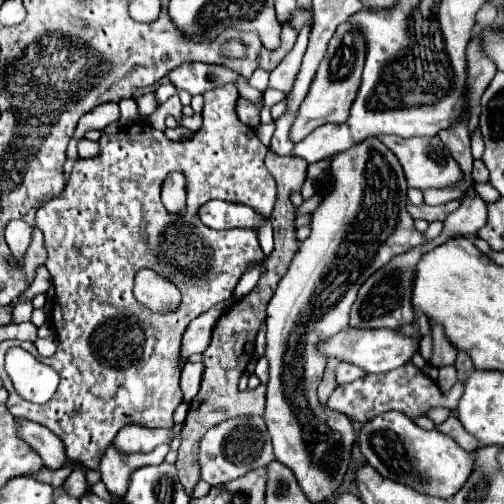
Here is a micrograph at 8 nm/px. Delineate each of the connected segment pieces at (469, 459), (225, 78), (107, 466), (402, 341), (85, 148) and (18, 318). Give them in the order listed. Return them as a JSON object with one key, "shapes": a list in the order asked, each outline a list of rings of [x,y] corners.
{"shapes":[[[[386,412],[366,422],[358,434],[358,446],[368,464],[384,478],[414,488],[420,494],[450,500],[472,472],[474,456],[458,446],[458,442],[438,430],[416,426],[402,412]]],[[[186,62],[176,66],[176,70],[170,70],[168,78],[178,90],[186,90],[192,96],[196,96],[196,94],[204,94],[206,90],[218,88],[226,82],[234,82],[240,76],[224,66]]],[[[164,442],[160,446],[156,446],[152,452],[148,454],[124,454],[120,450],[116,450],[114,444],[110,444],[104,454],[102,454],[102,462],[98,466],[100,474],[102,474],[102,482],[106,484],[106,488],[116,494],[116,496],[124,496],[128,490],[128,478],[130,474],[146,464],[158,464],[164,462],[166,454],[170,452],[170,442]]],[[[346,328],[332,336],[328,342],[320,344],[318,350],[322,350],[328,358],[338,358],[342,362],[356,364],[364,368],[368,374],[382,374],[390,372],[394,368],[404,366],[406,362],[412,360],[412,356],[420,348],[420,338],[404,336],[402,332],[388,330],[388,328],[378,328],[378,330],[358,330],[358,328]]],[[[82,138],[82,140],[78,142],[78,154],[80,154],[80,158],[98,156],[98,154],[100,154],[100,146],[98,146],[98,142],[92,142],[92,140]]],[[[22,302],[14,308],[12,312],[12,324],[20,324],[20,322],[28,322],[32,316],[32,302]]]]}

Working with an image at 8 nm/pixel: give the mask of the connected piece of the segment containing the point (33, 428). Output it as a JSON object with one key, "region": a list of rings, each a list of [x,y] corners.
{"region":[[[18,418],[18,426],[20,426],[22,438],[36,448],[36,452],[42,456],[44,466],[48,470],[58,470],[64,466],[66,462],[64,444],[46,426],[40,426],[22,418]]]}

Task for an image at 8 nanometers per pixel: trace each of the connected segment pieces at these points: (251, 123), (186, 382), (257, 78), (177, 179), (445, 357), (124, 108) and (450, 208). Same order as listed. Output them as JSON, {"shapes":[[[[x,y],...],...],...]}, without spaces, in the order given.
{"shapes":[[[[238,98],[236,114],[239,120],[251,128],[257,128],[260,124],[260,104],[252,104],[250,100]]],[[[186,362],[184,370],[182,370],[182,380],[180,380],[183,402],[189,403],[198,394],[200,380],[202,380],[202,362],[196,362],[196,364]]],[[[256,70],[256,74],[252,74],[246,82],[248,82],[250,86],[254,86],[256,90],[264,92],[264,90],[268,88],[268,78],[270,78],[270,72],[266,72],[266,70]]],[[[174,172],[166,178],[162,186],[162,202],[172,214],[180,214],[186,208],[186,182],[180,172]]],[[[434,326],[432,338],[434,338],[434,354],[432,354],[430,364],[436,368],[446,366],[446,364],[454,364],[458,350],[448,342],[448,338],[444,338],[444,330],[440,330],[440,326]]],[[[124,98],[120,102],[120,112],[122,112],[120,124],[130,124],[130,122],[134,122],[134,120],[140,118],[138,116],[138,106],[136,106],[136,102],[132,98]]],[[[452,200],[448,204],[442,204],[442,206],[428,206],[428,204],[422,204],[422,206],[414,206],[408,202],[408,214],[412,214],[414,220],[422,218],[426,222],[434,222],[434,220],[444,220],[450,212],[454,212],[458,206],[460,206],[462,200]]]]}

